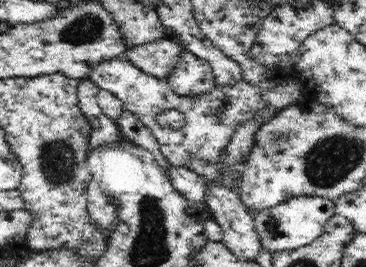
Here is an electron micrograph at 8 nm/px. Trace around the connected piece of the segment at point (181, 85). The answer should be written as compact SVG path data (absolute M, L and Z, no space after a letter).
M181 49L175 65L166 75L171 90L181 95L199 95L213 89L216 81L208 61L188 49Z

